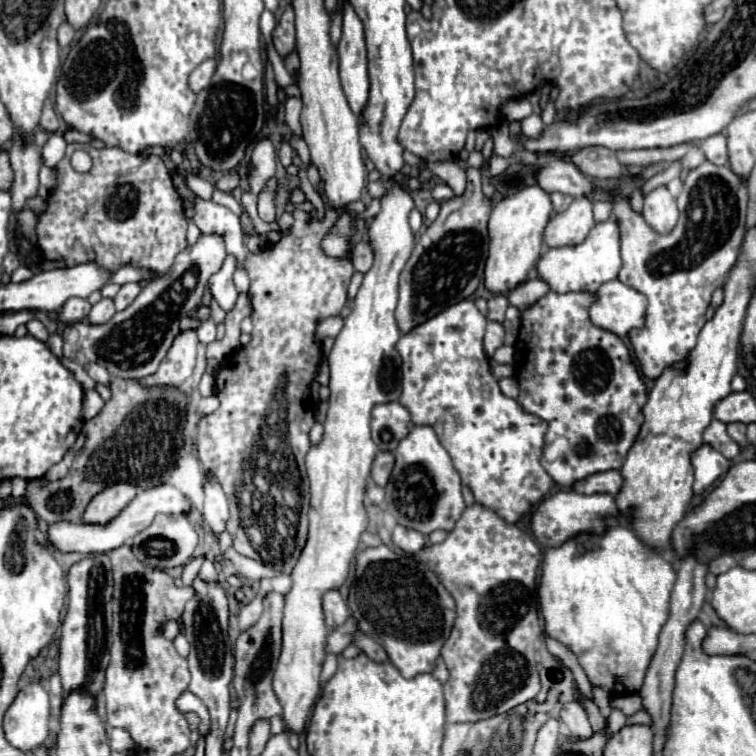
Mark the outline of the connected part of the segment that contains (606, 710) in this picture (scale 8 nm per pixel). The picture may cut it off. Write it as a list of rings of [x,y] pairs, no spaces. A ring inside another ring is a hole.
[[[599,686],[593,687],[593,693],[595,698],[595,704],[598,706],[604,718],[608,720],[612,710],[609,703],[610,694],[607,693],[603,688],[600,688]]]

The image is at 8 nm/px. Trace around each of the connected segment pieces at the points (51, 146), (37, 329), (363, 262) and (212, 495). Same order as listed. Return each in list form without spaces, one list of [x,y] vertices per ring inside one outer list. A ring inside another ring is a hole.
[[[54,132],[50,134],[50,140],[46,142],[46,146],[42,148],[42,158],[44,158],[44,164],[54,168],[62,158],[64,158],[64,150],[66,150],[66,140],[60,132]]]
[[[30,320],[30,322],[26,324],[26,328],[28,328],[28,334],[30,334],[30,336],[34,336],[34,338],[46,342],[48,330],[46,330],[46,326],[44,326],[40,320]]]
[[[358,242],[354,246],[354,258],[352,258],[354,270],[368,272],[370,266],[372,266],[372,262],[374,262],[374,250],[372,250],[370,242]]]
[[[208,476],[206,484],[204,484],[204,494],[206,494],[206,498],[204,498],[204,506],[202,506],[202,520],[214,534],[220,534],[226,530],[226,522],[228,522],[226,494],[212,476]]]

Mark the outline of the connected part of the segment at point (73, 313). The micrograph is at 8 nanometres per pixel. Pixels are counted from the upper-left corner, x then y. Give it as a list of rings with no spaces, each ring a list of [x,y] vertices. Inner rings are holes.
[[[70,298],[62,306],[62,310],[58,314],[58,322],[64,322],[64,324],[80,322],[80,320],[84,320],[90,314],[90,308],[92,308],[92,304],[88,300],[84,300],[84,298]]]

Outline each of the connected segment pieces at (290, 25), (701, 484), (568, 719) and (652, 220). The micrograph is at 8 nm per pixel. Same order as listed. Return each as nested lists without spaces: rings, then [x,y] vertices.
[[[288,6],[282,12],[280,22],[276,24],[276,28],[272,32],[272,42],[274,42],[274,48],[282,60],[294,50],[294,12],[292,12],[292,6]]]
[[[704,444],[700,450],[692,454],[692,464],[696,472],[696,480],[694,480],[696,494],[706,492],[730,468],[730,460],[724,458],[718,450],[710,448],[708,444]]]
[[[568,702],[562,708],[560,720],[566,724],[566,728],[570,730],[570,738],[590,738],[590,734],[594,734],[590,722],[588,722],[588,714],[586,710],[578,704],[578,702]]]
[[[660,186],[644,198],[642,216],[654,232],[668,234],[676,226],[676,220],[678,220],[676,200],[670,196],[670,192],[664,186]]]

